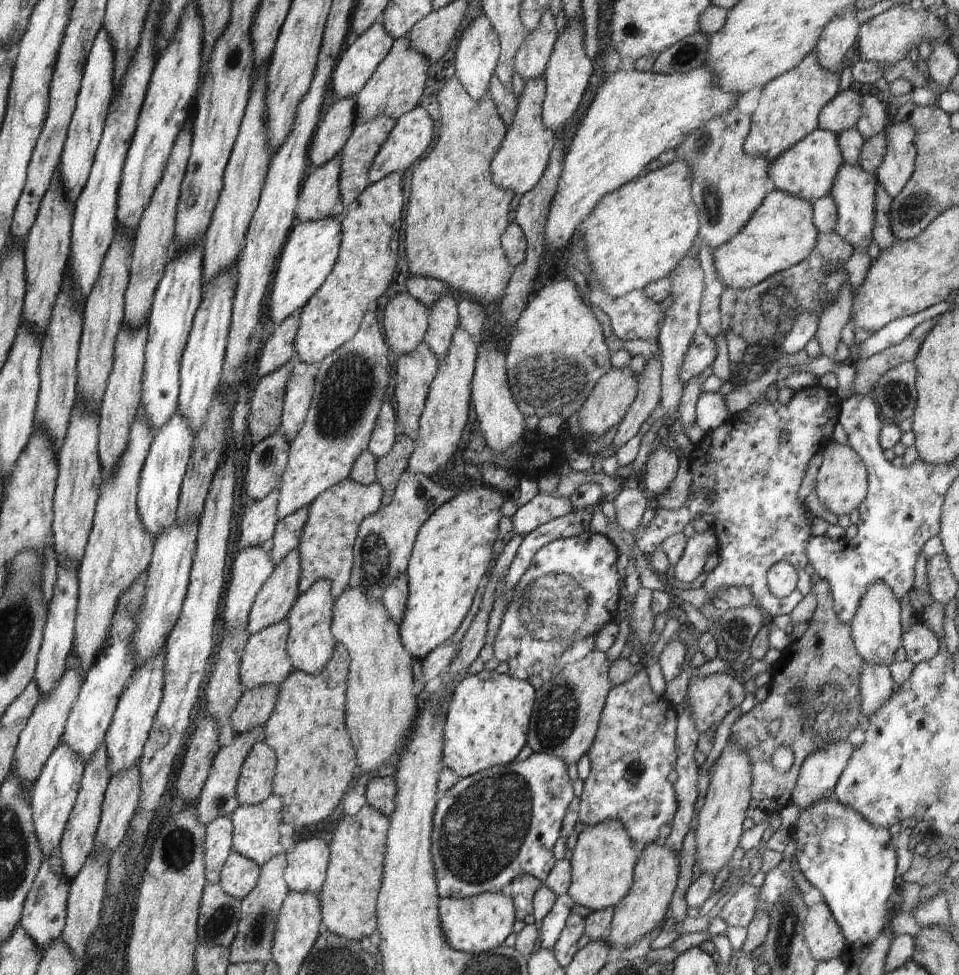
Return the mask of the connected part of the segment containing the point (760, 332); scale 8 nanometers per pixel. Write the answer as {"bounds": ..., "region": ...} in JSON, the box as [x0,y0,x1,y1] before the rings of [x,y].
{"bounds":[719,231,855,345],"region":[[[836,231],[819,233],[816,246],[802,262],[773,274],[760,284],[746,290],[726,287],[721,294],[719,308],[723,334],[742,335],[748,345],[756,345],[762,338],[772,339],[778,333],[786,335],[792,326],[791,319],[794,316],[821,309],[817,302],[817,295],[821,291],[833,299],[841,284],[848,283],[849,277],[844,267],[838,267],[834,272],[828,273],[824,270],[824,266],[830,262],[838,262],[844,266],[854,250],[855,248]]]}

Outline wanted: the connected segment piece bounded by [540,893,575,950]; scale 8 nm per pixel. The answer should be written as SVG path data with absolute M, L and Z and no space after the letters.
M568 893L557 895L555 903L541 920L540 942L542 947L550 950L554 948L574 904L574 899Z

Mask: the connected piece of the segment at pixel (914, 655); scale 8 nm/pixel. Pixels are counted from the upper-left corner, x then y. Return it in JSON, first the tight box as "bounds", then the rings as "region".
{"bounds":[902,618,941,664],"region":[[[919,618],[918,622],[903,634],[902,644],[906,651],[907,659],[916,664],[930,660],[934,655],[937,655],[941,640]]]}

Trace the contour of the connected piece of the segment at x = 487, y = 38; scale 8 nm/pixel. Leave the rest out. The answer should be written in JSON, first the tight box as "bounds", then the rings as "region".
{"bounds":[453,12,500,100],"region":[[[482,12],[462,32],[453,61],[455,76],[473,99],[478,100],[488,96],[490,79],[495,73],[500,51],[499,36],[489,18]]]}

